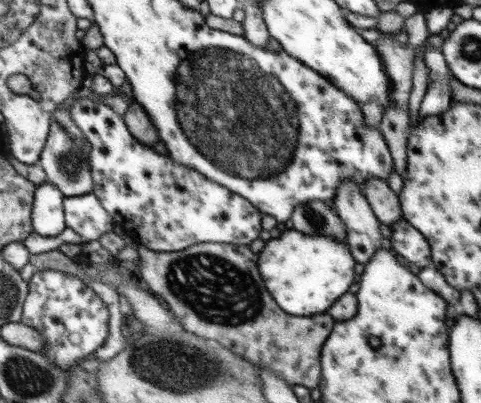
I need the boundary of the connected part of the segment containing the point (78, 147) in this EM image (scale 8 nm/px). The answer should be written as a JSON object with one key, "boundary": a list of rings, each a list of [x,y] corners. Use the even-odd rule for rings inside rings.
{"boundary":[[[61,107],[55,108],[49,140],[39,160],[43,171],[46,173],[46,181],[53,184],[64,196],[75,197],[93,192],[94,180],[93,171],[90,169],[90,151],[91,144],[86,140],[81,128],[78,128],[78,125],[72,120],[70,109],[63,109]]]}

